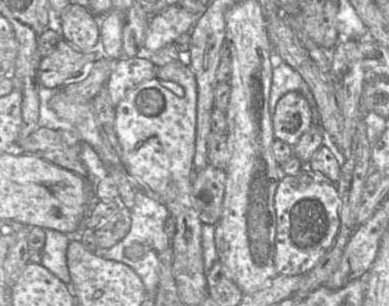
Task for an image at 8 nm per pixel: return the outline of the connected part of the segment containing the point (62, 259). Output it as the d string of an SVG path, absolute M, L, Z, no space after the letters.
M44 229L45 245L41 251L41 265L47 268L71 288L71 277L67 266L67 248L70 238L67 234L53 229Z

